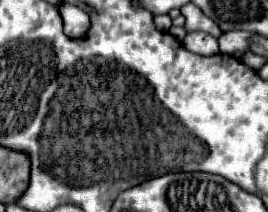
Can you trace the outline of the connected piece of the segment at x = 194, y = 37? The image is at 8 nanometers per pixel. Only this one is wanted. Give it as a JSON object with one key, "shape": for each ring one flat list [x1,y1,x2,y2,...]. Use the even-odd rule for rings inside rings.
{"shape":[[189,32,183,40,183,44,195,52,195,54,205,54,205,56,213,56,219,52,219,44,217,38,205,34,205,32]]}

